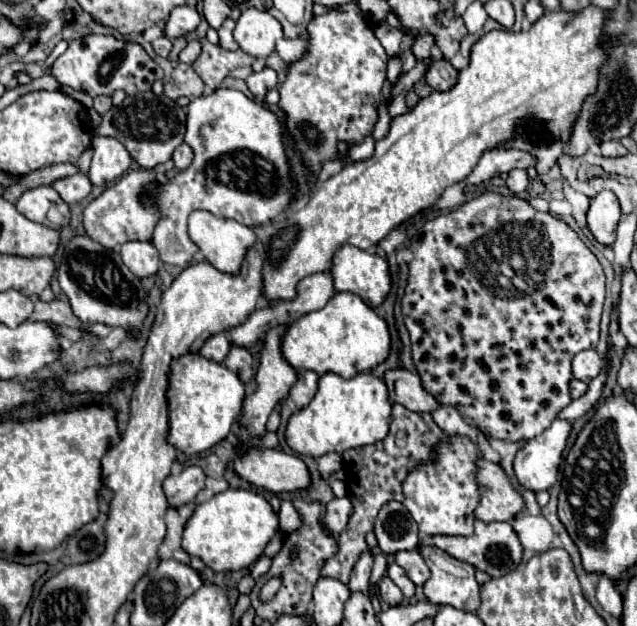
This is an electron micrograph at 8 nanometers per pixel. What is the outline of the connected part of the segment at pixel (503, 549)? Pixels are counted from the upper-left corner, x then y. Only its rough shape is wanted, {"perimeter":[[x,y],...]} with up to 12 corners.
{"perimeter":[[477,520],[463,536],[423,536],[449,556],[501,578],[523,546],[507,522]]}

